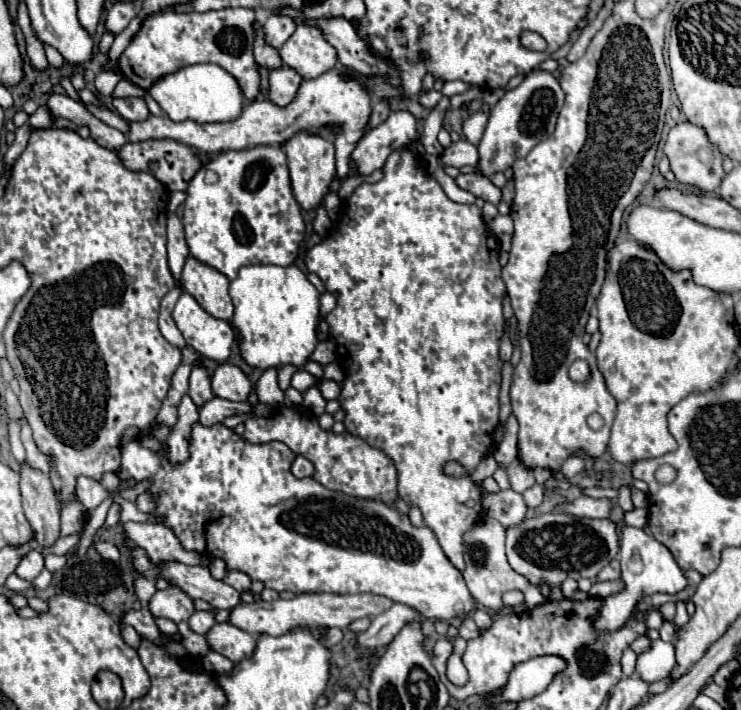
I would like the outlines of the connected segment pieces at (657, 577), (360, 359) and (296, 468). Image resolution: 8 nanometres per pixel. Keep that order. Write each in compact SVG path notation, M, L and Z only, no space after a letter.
M627 524L621 526L619 560L621 560L621 572L623 572L625 588L617 594L611 594L611 596L603 598L599 614L593 622L595 632L603 632L603 630L615 632L629 622L631 612L635 610L635 606L641 600L653 596L655 592L677 594L687 586L687 578L685 578L683 570L677 566L673 554L661 542L657 542L651 534L647 534L645 530L639 530L639 528L633 528L633 526L627 526Z
M409 150L393 152L385 162L385 176L375 184L361 184L345 202L345 220L333 228L329 238L323 238L315 244L305 258L305 266L309 272L317 274L325 284L325 290L337 298L337 308L325 316L329 326L329 336L333 336L337 344L337 360L343 366L347 380L341 384L341 396L337 398L339 404L345 408L345 428L347 432L361 436L371 446L381 448L397 466L399 472L399 498L409 506L417 506L423 514L423 522L427 528L433 530L439 546L443 548L449 562L465 570L463 560L463 538L465 532L473 530L475 524L483 518L483 488L473 482L471 476L449 476L443 472L443 464L455 460L459 462L467 474L471 474L483 458L487 458L493 450L493 432L499 422L499 384L501 384L501 360L499 360L499 344L503 336L503 298L507 296L505 284L501 280L501 264L493 264L493 254L497 254L497 238L489 236L487 226L483 222L481 210L475 204L457 204L451 202L439 182L423 172L423 164L417 156Z
M297 455L292 462L291 472L296 478L304 478L312 476L314 473L314 466L303 456Z

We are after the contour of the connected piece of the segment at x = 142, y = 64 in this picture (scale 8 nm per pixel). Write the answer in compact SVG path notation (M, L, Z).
M223 8L203 14L161 12L147 16L135 38L117 60L121 74L129 82L147 90L157 82L157 78L173 74L185 66L211 62L227 70L239 82L247 100L255 100L259 94L259 72L253 60L255 20L257 18L253 8Z

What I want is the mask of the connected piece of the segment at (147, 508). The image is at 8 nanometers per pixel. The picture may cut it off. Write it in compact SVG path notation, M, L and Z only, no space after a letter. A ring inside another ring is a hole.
M153 492L139 494L137 500L135 500L135 506L137 506L137 510L151 514L157 508L157 494L153 494Z

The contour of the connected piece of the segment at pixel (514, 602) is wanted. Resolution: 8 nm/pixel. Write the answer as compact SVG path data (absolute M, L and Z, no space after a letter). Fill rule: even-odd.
M509 590L507 594L503 594L503 604L509 606L509 608L519 606L523 602L525 602L525 598L523 598L523 592L521 590Z

